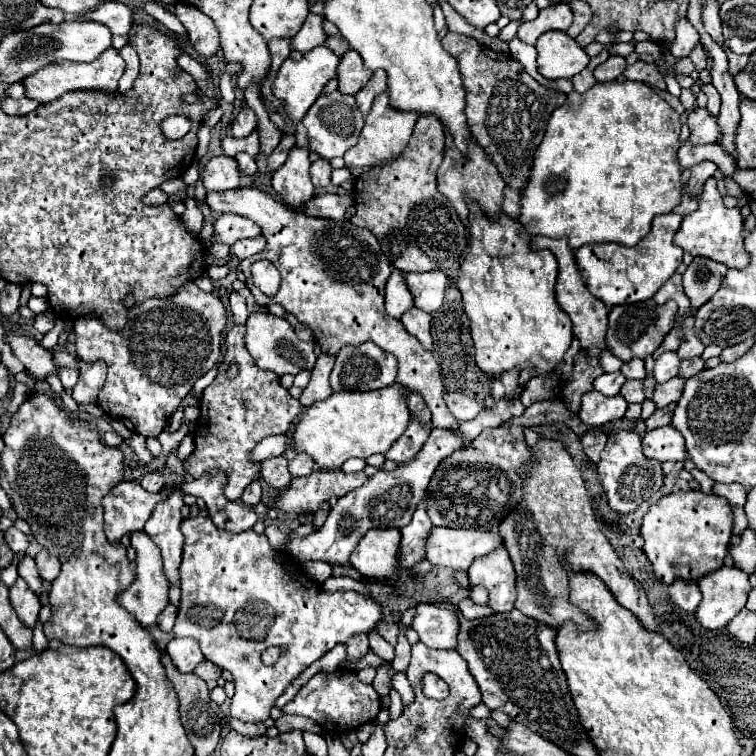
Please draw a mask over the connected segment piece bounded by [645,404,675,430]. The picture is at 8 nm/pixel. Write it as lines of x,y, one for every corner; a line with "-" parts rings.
669,404
667,408
655,410
655,412
653,412
653,416
649,416
649,418
645,420
647,428
649,428
649,430
653,430
653,428
659,428
659,426
667,426
667,424
671,424
673,410
675,410
675,404

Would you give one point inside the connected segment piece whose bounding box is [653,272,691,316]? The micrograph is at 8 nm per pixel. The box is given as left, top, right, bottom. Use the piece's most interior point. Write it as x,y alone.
672,290

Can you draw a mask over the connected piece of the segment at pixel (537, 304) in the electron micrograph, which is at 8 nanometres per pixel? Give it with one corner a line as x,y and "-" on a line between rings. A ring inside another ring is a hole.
469,202
469,228
471,242
467,258
459,270
457,288
463,296
463,308
471,320
471,336
475,344
477,366
491,378
499,378
503,372
513,368
537,370
539,376
551,374
561,362
573,340
573,328
567,314
561,310
555,298
557,284
557,260
549,250
533,252
529,242
531,234
519,234
521,224
513,222
509,216
501,216
491,222
475,202

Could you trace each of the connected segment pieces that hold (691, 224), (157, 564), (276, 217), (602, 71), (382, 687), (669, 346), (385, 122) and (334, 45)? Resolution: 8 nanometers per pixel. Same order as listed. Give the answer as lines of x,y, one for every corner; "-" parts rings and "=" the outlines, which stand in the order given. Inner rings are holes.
709,178
703,186
701,204
697,212
691,216
685,216
681,222
679,232
675,234
675,244
681,246
691,256
705,256
717,262
727,264
727,268
745,268
749,264
749,254
743,246
743,216
739,208
727,208
723,204
723,196
717,190
717,180
=
139,530
139,532
131,534
131,548
135,548
135,552
137,552
137,558
135,558
137,578
135,578
135,582
127,590
117,594
117,604
123,606
129,614
133,614
143,626
155,626
159,612
169,602
169,598
167,598
169,582
167,582
167,578
163,574
161,552
159,552
159,546
149,538
149,534
145,530
=
257,188
207,192
205,202
213,212
241,214
261,226
267,240
263,254
255,254
253,258
241,262
241,270
247,276
247,288
261,306
281,304
301,324
313,330
313,340
325,354
335,356
345,346
375,342
381,350
399,360
397,384
403,384
423,396
427,408
431,410
433,426
451,432
459,430
459,422
443,400
445,386
433,354
425,350
415,336
407,334
401,320
395,320
385,312
383,294
385,282
391,276
391,264
369,230
357,228
351,222
341,224
313,218
303,212
291,212
291,208
283,206
283,202
277,202
-
257,260
269,260
281,272
281,286
273,298
261,294
261,290
251,282
251,264
=
613,54
613,56
609,56
603,64
599,64
599,66
595,68
595,78
597,78
599,82
611,82
611,80
617,80
617,78
623,74
625,68
627,68
625,58
=
383,666
381,670
377,670
377,676
375,676
375,680
373,680
373,688
377,690
379,696
387,696
387,694
389,694
389,682
387,682
387,676
389,676
387,666
=
675,326
667,336
665,336
665,340
663,340
663,344
655,350
655,354
653,354
653,358
657,358
659,354
663,354
663,352
669,352
669,350
677,350
679,348
679,340
681,340
681,330
679,330
679,326
=
383,92
379,98
375,98
373,108
365,118
365,126
361,130
359,142
351,150
347,150
343,156
345,166
353,172
353,176
361,176
363,172
371,170
373,166
383,166
383,164
395,160
409,142
409,136
411,136
413,126
417,122
415,114
399,114
397,110
391,110
387,106
387,100
389,100
387,92
=
331,36
331,38
327,38
327,42
325,42
337,56
343,56
351,46
341,38
341,36

